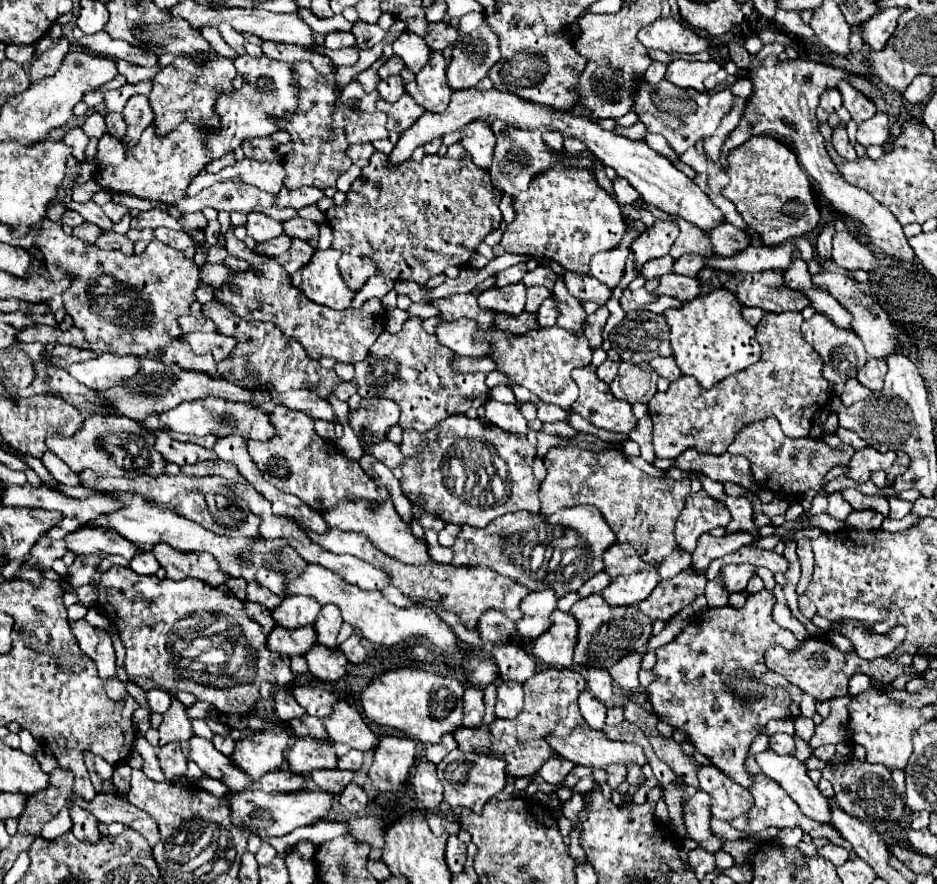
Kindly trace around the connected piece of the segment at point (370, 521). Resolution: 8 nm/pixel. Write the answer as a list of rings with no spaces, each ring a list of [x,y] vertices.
[[[354,499],[354,501],[340,501],[334,509],[330,511],[320,511],[322,519],[328,523],[328,527],[332,529],[340,529],[340,531],[354,531],[354,533],[364,533],[370,543],[378,545],[378,549],[402,563],[408,565],[424,565],[428,561],[432,561],[428,557],[428,549],[426,543],[418,541],[410,527],[400,519],[400,515],[396,513],[392,501],[382,501],[382,503],[370,503],[366,499]]]

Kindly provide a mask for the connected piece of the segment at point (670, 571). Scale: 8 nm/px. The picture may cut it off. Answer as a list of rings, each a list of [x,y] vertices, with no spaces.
[[[676,549],[670,557],[666,557],[664,561],[662,561],[662,565],[658,567],[658,573],[660,573],[660,577],[662,579],[668,579],[668,577],[672,577],[674,573],[680,573],[682,569],[684,569],[684,565],[690,565],[692,561],[690,561],[690,555],[680,555],[680,551]]]

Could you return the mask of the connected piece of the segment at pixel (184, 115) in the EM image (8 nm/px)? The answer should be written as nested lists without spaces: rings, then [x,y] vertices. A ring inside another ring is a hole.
[[[178,57],[178,63],[164,67],[152,81],[150,91],[150,105],[154,111],[154,127],[156,135],[168,135],[172,129],[176,129],[180,123],[190,121],[198,129],[214,135],[220,131],[220,117],[216,113],[216,99],[218,95],[232,93],[232,81],[236,77],[236,69],[232,65],[232,59],[216,57],[210,61],[194,61],[186,57]]]

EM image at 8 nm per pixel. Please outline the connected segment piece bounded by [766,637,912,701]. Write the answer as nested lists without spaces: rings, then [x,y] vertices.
[[[812,637],[808,641],[804,641],[800,645],[800,649],[796,653],[788,653],[786,649],[774,645],[766,651],[766,665],[770,669],[774,669],[776,673],[784,675],[792,685],[800,687],[804,693],[812,695],[816,701],[830,701],[834,697],[844,697],[848,691],[848,681],[854,673],[858,671],[882,671],[882,681],[890,683],[892,679],[896,679],[898,675],[902,675],[904,667],[910,665],[912,659],[910,655],[902,655],[902,659],[896,659],[896,663],[888,663],[886,657],[874,659],[874,661],[866,661],[862,657],[858,657],[856,653],[840,653],[838,647],[822,637]]]

